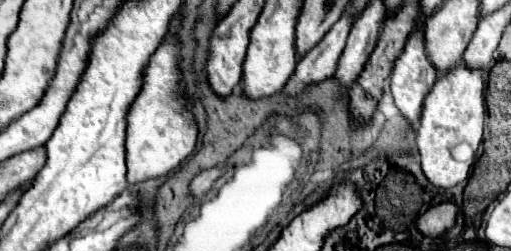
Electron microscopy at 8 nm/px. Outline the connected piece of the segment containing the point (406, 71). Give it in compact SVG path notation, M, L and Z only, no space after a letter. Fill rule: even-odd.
M415 29L409 35L401 55L395 59L395 65L393 65L393 71L391 71L391 95L395 99L395 105L401 109L401 113L407 119L419 121L423 99L425 99L425 95L429 93L429 89L433 87L435 81L437 81L437 69L433 67L433 63L427 57L427 51L425 51L425 33L421 29Z

